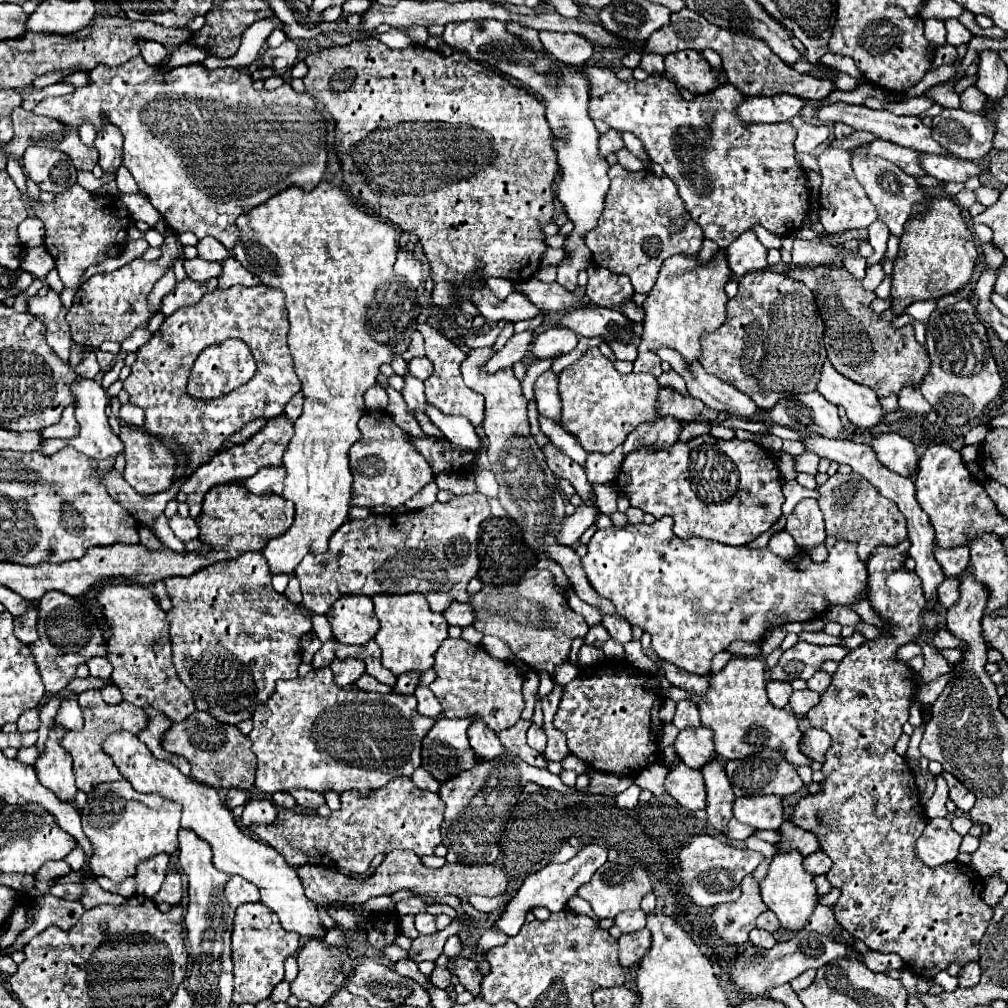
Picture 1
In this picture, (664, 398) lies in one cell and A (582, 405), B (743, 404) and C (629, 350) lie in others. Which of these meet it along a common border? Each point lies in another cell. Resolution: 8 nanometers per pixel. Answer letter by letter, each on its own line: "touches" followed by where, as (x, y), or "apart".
A: touches (656, 402)
B: touches (698, 399)
C: apart

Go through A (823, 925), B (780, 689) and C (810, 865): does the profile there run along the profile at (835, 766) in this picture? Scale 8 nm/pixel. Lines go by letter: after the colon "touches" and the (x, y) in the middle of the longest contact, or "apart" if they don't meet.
A: touches (835, 917)
B: apart
C: touches (828, 857)

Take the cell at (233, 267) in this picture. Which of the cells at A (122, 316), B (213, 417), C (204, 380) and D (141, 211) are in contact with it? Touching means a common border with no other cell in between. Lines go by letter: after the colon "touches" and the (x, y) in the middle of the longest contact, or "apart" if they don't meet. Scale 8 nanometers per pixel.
A: apart
B: touches (239, 285)
C: apart
D: apart

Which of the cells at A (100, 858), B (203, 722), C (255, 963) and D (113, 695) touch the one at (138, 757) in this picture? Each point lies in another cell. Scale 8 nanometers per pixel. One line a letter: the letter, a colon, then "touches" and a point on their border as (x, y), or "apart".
A: touches (159, 794)
B: touches (202, 782)
C: touches (279, 921)
D: apart

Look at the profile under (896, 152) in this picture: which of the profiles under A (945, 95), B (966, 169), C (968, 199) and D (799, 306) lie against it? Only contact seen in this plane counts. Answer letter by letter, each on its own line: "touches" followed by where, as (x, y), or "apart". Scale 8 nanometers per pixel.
A: apart
B: touches (921, 165)
C: apart
D: apart

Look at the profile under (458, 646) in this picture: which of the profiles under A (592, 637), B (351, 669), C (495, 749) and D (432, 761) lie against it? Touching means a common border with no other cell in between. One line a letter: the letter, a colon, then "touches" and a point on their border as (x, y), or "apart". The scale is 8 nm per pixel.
A: apart
B: apart
C: touches (485, 722)
D: touches (455, 718)

